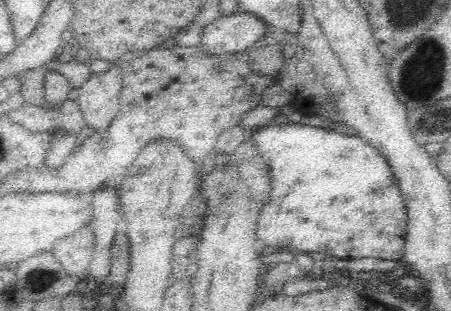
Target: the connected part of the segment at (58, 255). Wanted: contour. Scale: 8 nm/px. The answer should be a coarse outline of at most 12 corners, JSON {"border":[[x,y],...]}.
{"border":[[90,227],[56,241],[52,254],[66,273],[88,274],[94,245]]}

